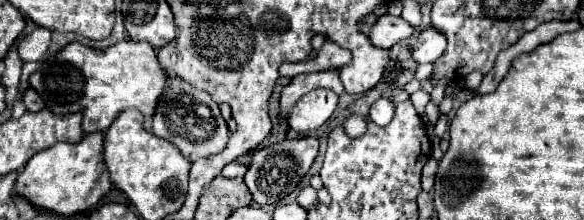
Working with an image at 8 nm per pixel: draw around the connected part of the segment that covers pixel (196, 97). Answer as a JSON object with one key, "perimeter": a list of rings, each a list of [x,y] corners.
{"perimeter":[[[169,77],[167,81],[167,89],[161,95],[153,117],[153,133],[161,139],[175,143],[189,161],[209,159],[221,153],[221,149],[225,149],[229,141],[229,127],[219,113],[219,105],[207,93],[187,85],[179,77]]]}

